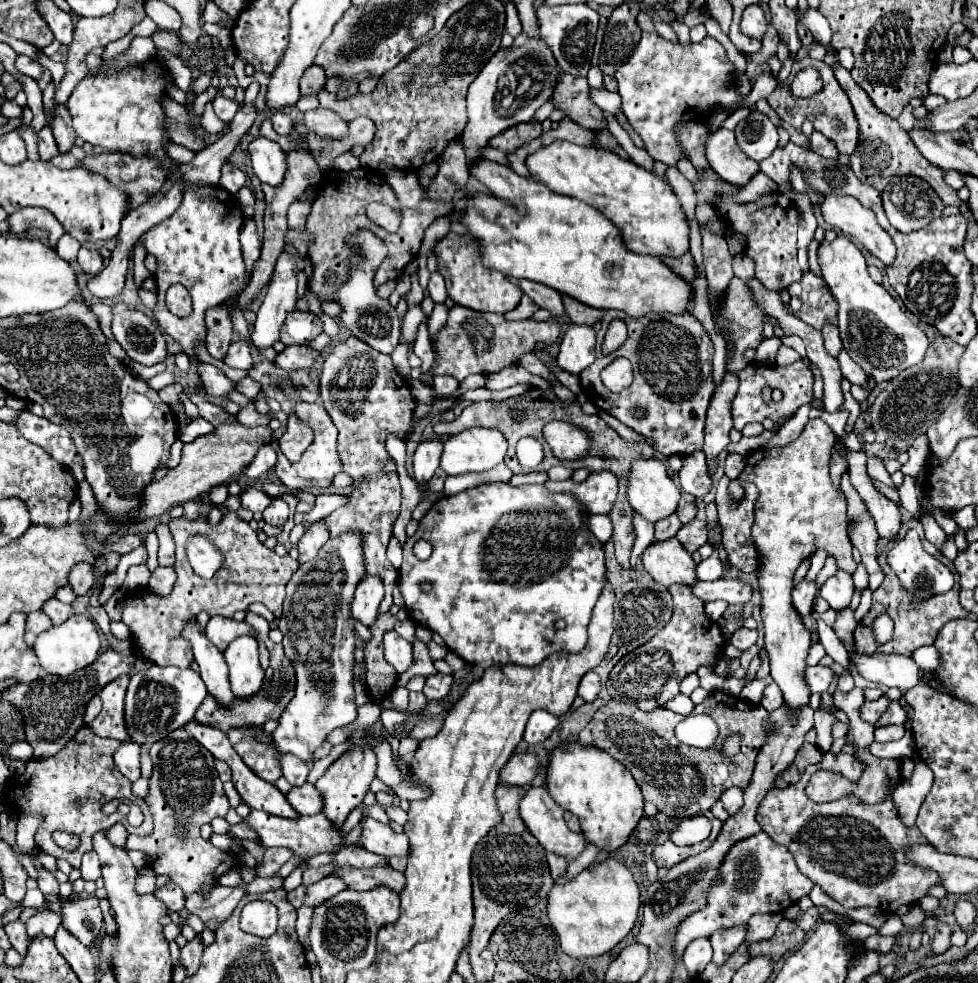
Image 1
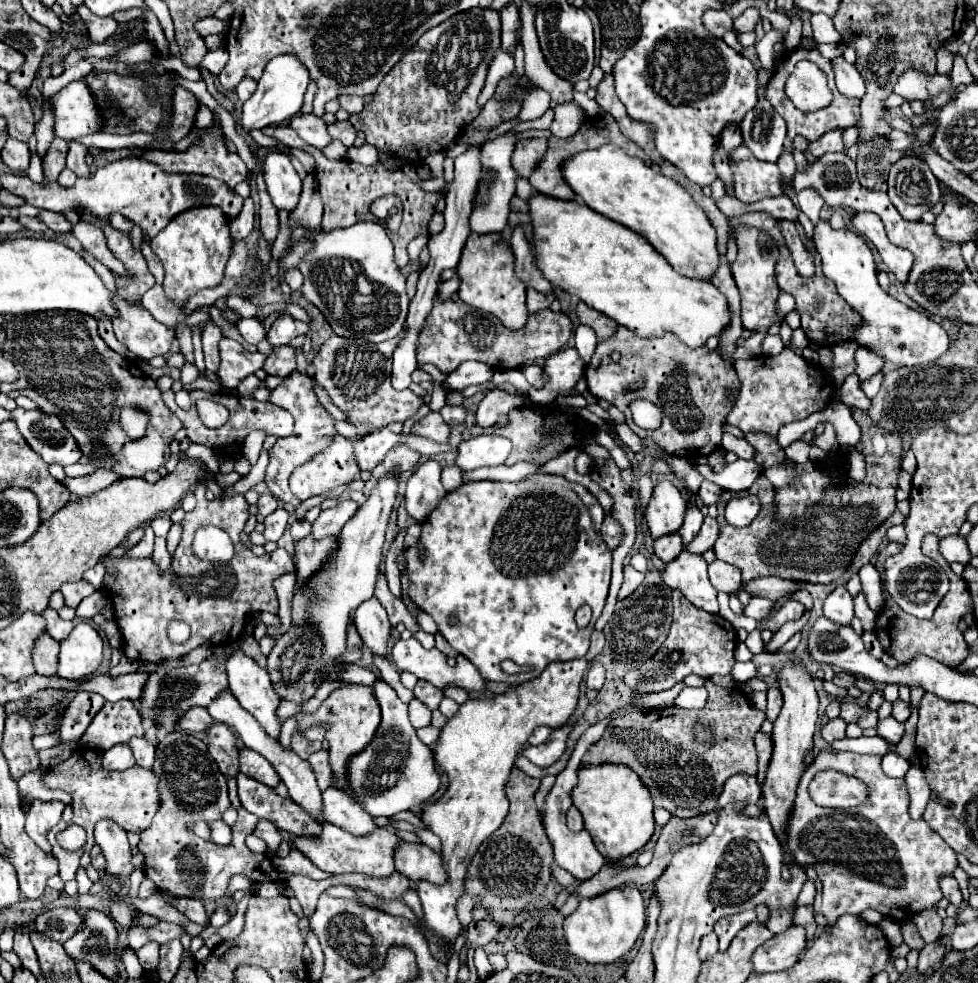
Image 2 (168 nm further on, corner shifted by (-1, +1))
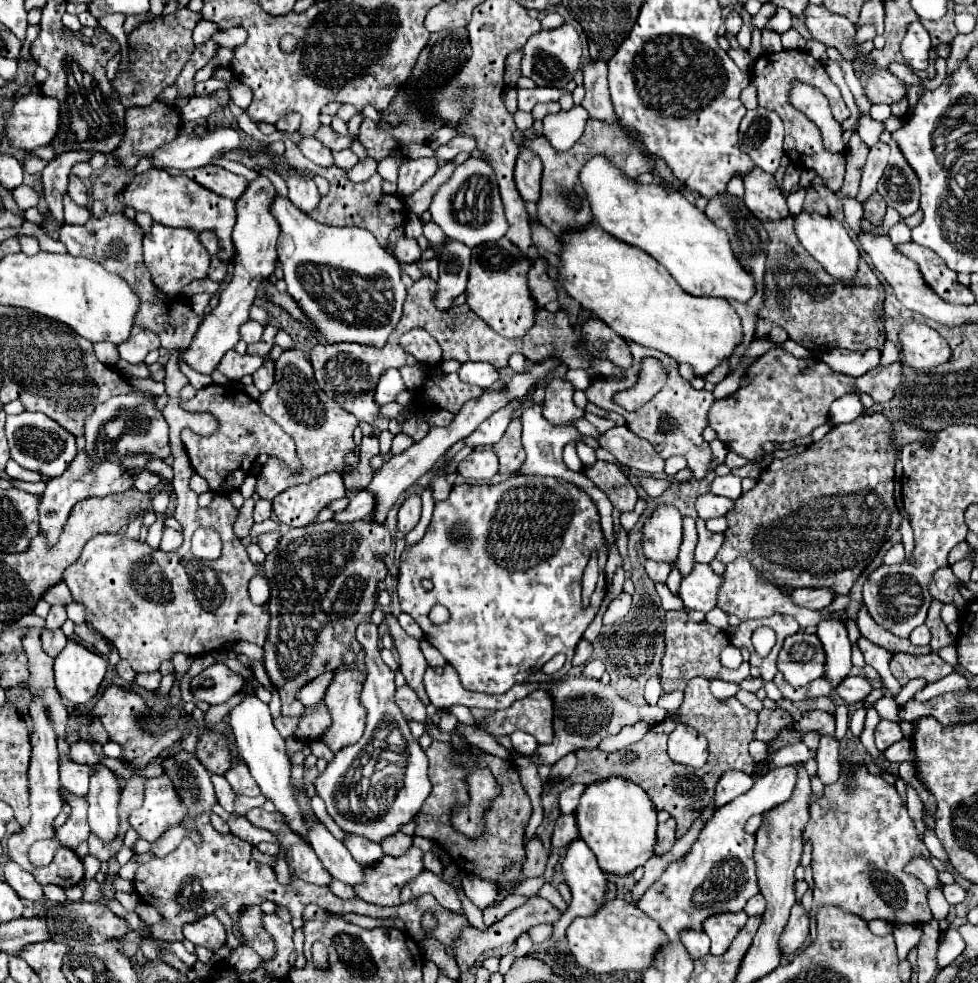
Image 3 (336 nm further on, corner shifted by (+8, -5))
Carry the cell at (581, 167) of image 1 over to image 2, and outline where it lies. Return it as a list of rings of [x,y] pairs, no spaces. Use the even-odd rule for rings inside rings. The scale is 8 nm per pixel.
[[[602,145],[572,155],[560,165],[574,195],[590,209],[642,235],[680,275],[708,281],[718,267],[716,231],[688,191],[656,173],[642,159],[626,155],[616,145]]]

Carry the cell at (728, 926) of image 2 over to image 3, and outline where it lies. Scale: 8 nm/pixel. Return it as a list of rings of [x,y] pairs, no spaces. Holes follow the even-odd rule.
[[[717,913],[715,917],[707,917],[703,921],[703,931],[711,939],[711,953],[721,955],[725,949],[731,945],[735,935],[745,927],[747,923],[747,913]]]

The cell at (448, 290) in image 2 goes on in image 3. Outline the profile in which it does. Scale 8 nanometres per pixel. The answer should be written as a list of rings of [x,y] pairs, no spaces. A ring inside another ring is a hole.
[[[449,241],[439,259],[439,281],[435,291],[437,309],[451,309],[453,299],[465,291],[471,263],[471,249],[461,241]]]

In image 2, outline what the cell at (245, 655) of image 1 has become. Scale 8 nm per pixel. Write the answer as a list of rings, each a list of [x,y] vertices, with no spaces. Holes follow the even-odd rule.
[[[238,641],[232,643],[230,647],[232,647],[232,653],[230,653],[228,663],[226,663],[226,673],[228,673],[228,683],[230,683],[232,695],[240,701],[240,705],[242,705],[248,713],[252,713],[252,715],[258,719],[258,723],[266,729],[266,733],[268,733],[270,737],[278,739],[278,735],[280,735],[280,725],[278,725],[278,719],[276,719],[276,707],[278,707],[280,699],[278,699],[278,695],[276,695],[274,689],[272,689],[268,671],[262,669],[252,657],[248,657],[248,655],[242,651],[242,647],[240,647]]]

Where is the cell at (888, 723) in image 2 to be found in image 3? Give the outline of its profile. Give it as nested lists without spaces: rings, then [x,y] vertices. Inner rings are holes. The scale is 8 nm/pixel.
[[[883,719],[877,729],[875,729],[875,745],[879,751],[885,751],[889,745],[897,743],[903,739],[903,733],[901,733],[901,727],[893,721],[887,721]]]

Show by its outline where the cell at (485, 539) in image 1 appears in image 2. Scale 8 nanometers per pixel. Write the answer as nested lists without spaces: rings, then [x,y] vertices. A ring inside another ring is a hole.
[[[532,475],[520,483],[478,481],[460,485],[456,491],[450,491],[422,523],[418,545],[406,549],[408,575],[412,581],[410,597],[422,611],[432,615],[450,647],[472,661],[484,679],[510,685],[530,681],[538,677],[548,663],[580,659],[588,651],[594,623],[606,603],[612,567],[612,553],[602,541],[600,531],[596,531],[602,519],[604,509],[596,497],[560,475]],[[536,479],[542,481],[540,491],[532,491]],[[420,547],[426,551],[424,557],[420,555]],[[580,605],[592,607],[592,621],[584,629],[574,623],[574,613]],[[450,615],[458,615],[456,627],[448,625]],[[504,659],[530,667],[530,671],[508,675],[500,669]]]

